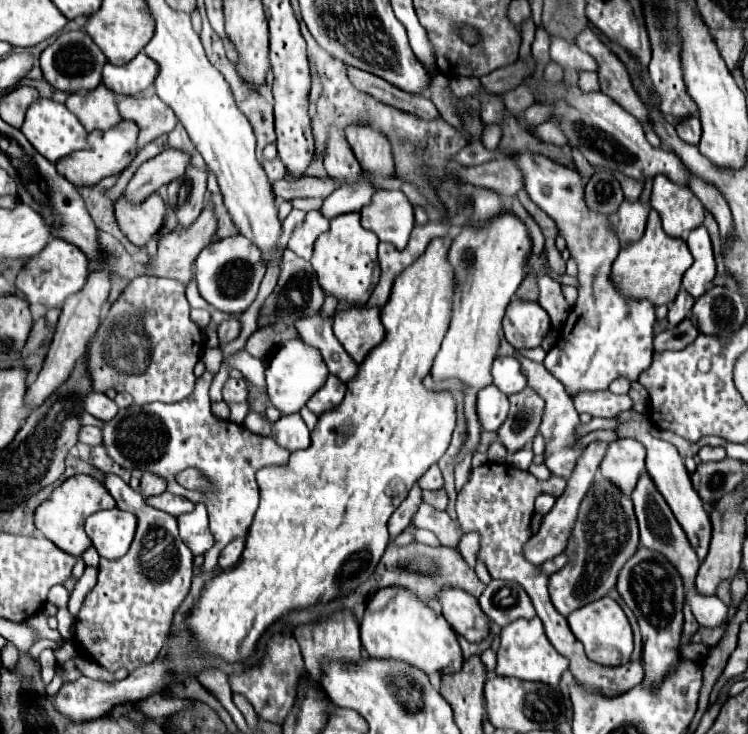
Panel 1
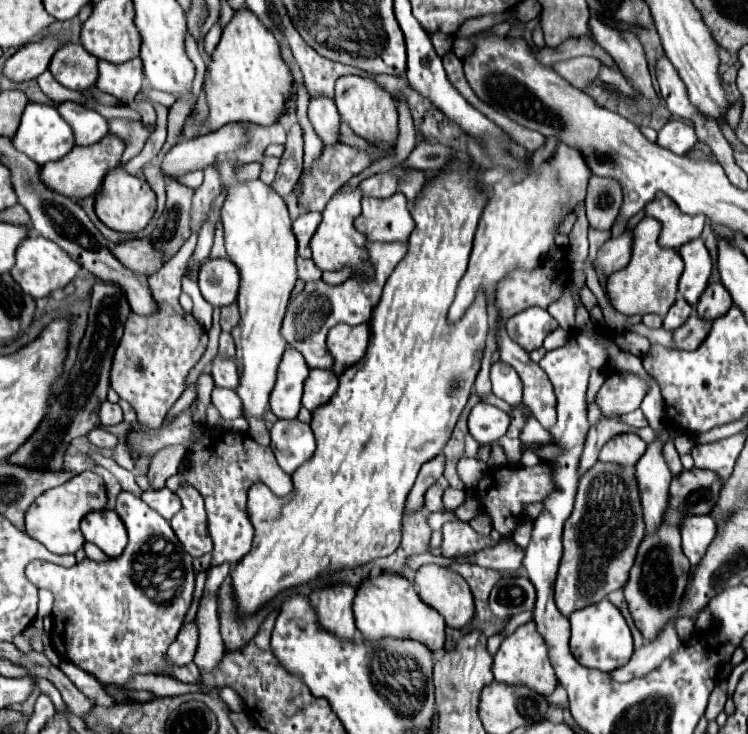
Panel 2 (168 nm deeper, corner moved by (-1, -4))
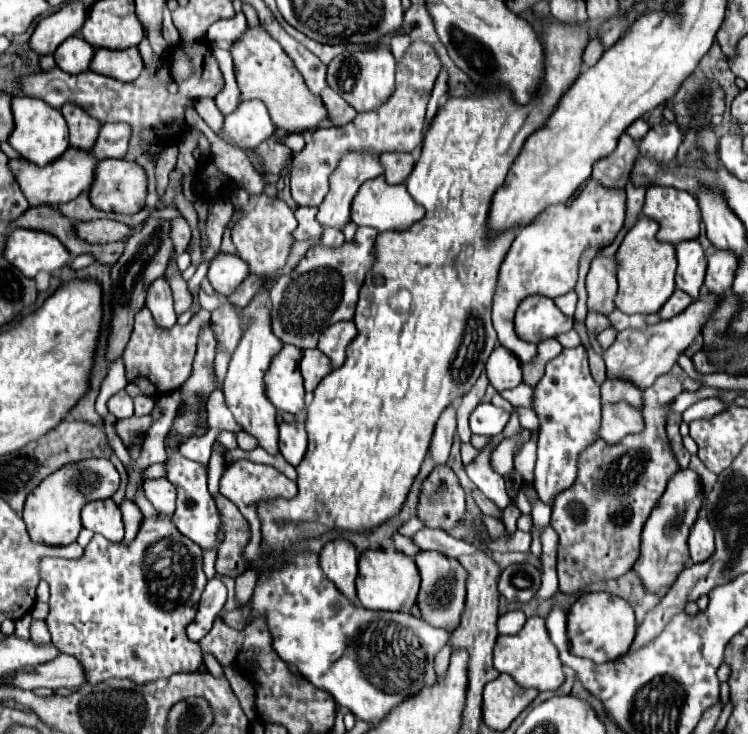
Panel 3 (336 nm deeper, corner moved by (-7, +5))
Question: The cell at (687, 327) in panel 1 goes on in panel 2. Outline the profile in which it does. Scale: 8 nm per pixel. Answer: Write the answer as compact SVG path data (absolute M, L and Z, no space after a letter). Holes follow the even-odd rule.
M694 314L690 316L690 320L686 320L686 324L682 324L682 328L674 330L672 344L678 350L694 350L708 336L710 326L712 324L706 324L706 320L698 320L698 316Z

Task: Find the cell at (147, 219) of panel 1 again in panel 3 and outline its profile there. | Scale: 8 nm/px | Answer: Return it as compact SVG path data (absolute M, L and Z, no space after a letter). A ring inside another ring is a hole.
M102 159L96 165L94 181L90 187L90 203L100 211L112 213L138 213L146 199L146 173L138 163L124 159Z

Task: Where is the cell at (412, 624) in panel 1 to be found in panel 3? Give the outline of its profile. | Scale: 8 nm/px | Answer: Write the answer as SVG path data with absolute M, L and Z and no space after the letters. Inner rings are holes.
M366 549L358 559L356 595L362 607L372 611L404 611L416 613L414 603L420 587L420 575L412 557L398 549Z

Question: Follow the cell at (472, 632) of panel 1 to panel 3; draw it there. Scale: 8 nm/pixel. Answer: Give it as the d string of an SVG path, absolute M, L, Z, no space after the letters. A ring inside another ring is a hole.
M420 551L414 557L422 583L418 591L418 615L430 623L432 627L442 627L446 631L452 631L460 623L460 615L464 611L464 591L466 591L466 571L460 567L456 559L448 559L446 555L440 555L438 551Z

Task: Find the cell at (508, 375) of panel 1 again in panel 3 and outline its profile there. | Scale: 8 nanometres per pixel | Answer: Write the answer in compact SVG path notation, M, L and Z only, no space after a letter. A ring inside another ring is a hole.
M500 345L490 353L490 357L484 365L484 371L488 375L490 385L498 393L504 389L512 389L512 387L522 383L520 361L516 359L516 355L512 355L508 349L504 349Z

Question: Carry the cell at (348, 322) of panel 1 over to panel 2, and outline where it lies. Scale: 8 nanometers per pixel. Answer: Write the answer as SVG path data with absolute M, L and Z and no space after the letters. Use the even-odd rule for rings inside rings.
M338 324L328 332L328 350L334 356L334 374L340 376L346 368L364 358L370 340L368 324Z

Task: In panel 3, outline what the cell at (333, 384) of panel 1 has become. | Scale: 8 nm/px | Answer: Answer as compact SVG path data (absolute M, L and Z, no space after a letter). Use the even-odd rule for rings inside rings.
M304 349L302 351L300 373L304 377L304 387L308 393L312 393L316 389L316 385L324 379L324 375L328 375L330 369L332 367L328 363L328 357L324 353L320 353L318 349Z

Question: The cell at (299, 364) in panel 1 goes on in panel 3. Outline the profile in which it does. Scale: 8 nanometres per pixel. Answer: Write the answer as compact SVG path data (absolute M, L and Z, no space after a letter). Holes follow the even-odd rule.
M284 345L274 357L264 377L268 401L278 411L300 413L304 409L304 383L298 369L302 349Z

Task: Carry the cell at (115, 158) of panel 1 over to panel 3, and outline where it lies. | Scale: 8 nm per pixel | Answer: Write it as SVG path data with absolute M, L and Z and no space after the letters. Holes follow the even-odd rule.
M68 149L64 155L60 155L58 159L54 159L52 163L44 165L44 167L36 167L34 163L28 163L26 159L12 159L8 163L14 179L18 181L24 197L28 199L30 205L50 205L50 207L58 207L62 203L68 203L72 199L76 199L82 191L88 191L94 179L94 167L96 167L96 159L92 157L90 151L76 151L76 149Z

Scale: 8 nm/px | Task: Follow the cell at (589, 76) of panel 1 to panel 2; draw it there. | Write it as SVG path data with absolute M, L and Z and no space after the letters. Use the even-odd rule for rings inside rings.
M580 56L580 58L572 58L572 60L566 60L566 62L556 62L552 68L566 80L576 80L576 86L580 90L586 90L596 74L598 74L598 66L600 62L594 60L594 58L586 58L586 56Z

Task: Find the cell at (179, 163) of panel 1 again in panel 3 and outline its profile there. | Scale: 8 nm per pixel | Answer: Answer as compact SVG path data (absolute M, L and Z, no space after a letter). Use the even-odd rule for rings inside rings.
M244 101L234 113L226 117L222 135L230 137L242 149L256 149L276 131L268 109L260 101Z

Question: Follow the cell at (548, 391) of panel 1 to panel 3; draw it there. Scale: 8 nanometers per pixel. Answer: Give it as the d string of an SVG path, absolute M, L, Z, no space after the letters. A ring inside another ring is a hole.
M588 181L584 189L566 205L550 205L532 223L522 227L500 267L498 287L494 295L492 321L502 347L512 351L522 363L536 357L536 345L530 345L516 337L514 311L528 295L558 297L574 289L578 281L578 263L586 249L610 245L622 229L626 215L626 195L620 189L602 187L596 181Z

